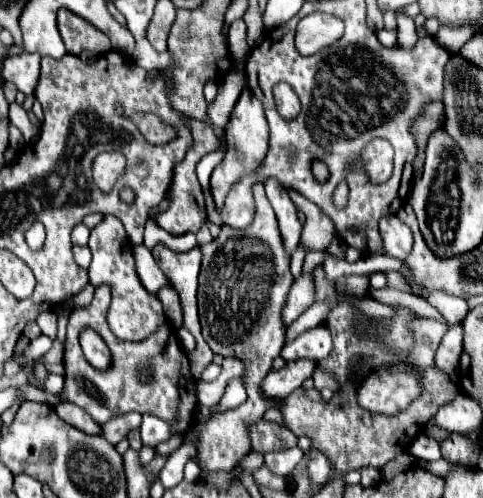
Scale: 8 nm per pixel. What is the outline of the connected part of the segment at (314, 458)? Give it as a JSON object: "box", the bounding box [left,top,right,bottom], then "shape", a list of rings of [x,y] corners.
{"box":[309,452,329,482],"shape":[[[313,452],[311,454],[311,460],[309,460],[309,472],[311,472],[313,482],[325,482],[327,476],[329,476],[327,456],[325,454],[319,454],[319,452]]]}

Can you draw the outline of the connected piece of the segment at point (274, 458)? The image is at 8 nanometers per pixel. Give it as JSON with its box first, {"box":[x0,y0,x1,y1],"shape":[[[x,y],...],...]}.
{"box":[265,446,303,476],"shape":[[[299,446],[283,450],[283,452],[267,452],[265,466],[277,476],[287,476],[301,458],[303,458],[303,450]]]}

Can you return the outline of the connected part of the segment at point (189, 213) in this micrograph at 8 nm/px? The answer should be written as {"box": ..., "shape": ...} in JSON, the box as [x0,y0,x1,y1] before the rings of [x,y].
{"box":[157,202,205,234],"shape":[[[191,202],[189,208],[167,208],[157,214],[157,224],[171,234],[197,232],[205,224],[205,220],[205,208],[199,208],[195,202]]]}

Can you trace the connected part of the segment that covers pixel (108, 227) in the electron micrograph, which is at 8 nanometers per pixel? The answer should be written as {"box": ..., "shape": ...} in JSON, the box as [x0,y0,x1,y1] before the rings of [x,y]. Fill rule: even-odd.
{"box":[89,216,167,340],"shape":[[[103,216],[103,220],[91,230],[89,248],[93,254],[93,262],[89,266],[89,282],[93,286],[107,284],[113,294],[107,322],[111,330],[115,332],[115,336],[123,340],[145,340],[155,330],[159,330],[159,326],[167,320],[163,312],[163,304],[159,302],[155,294],[147,292],[145,286],[141,286],[139,274],[135,268],[135,258],[131,254],[131,242],[117,216]]]}

